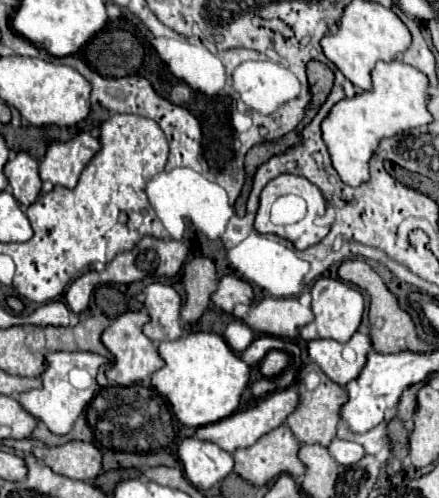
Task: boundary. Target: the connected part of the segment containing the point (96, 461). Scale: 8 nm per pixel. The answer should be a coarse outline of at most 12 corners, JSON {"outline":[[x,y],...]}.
{"outline":[[66,442],[32,454],[56,474],[92,482],[102,472],[94,444]]}

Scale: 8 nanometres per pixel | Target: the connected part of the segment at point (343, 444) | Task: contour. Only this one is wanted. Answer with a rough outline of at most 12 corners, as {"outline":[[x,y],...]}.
{"outline":[[334,438],[328,446],[336,462],[350,466],[364,458],[364,448]]}

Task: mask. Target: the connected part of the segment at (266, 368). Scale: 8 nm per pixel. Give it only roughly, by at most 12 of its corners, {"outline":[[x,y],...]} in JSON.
{"outline":[[274,350],[262,360],[258,372],[276,378],[290,358],[284,350]]}

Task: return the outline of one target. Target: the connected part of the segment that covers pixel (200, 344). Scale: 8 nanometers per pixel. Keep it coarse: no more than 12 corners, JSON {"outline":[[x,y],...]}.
{"outline":[[222,336],[160,342],[151,386],[182,424],[228,418],[246,388]]}

